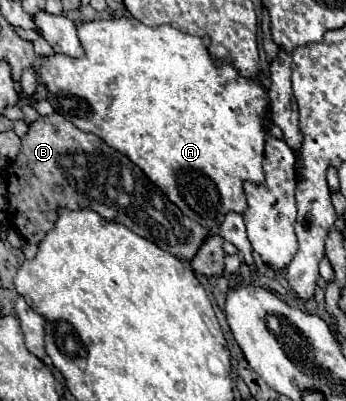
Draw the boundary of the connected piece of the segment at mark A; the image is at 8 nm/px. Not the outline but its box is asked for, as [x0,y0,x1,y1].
[36,18,268,232]

